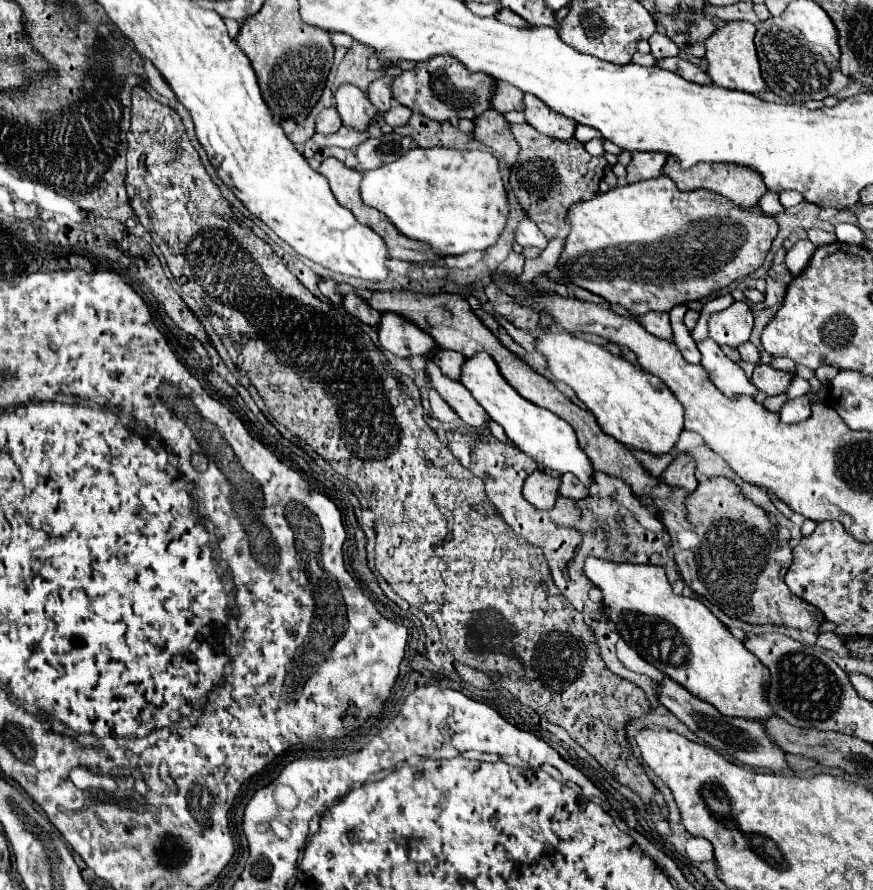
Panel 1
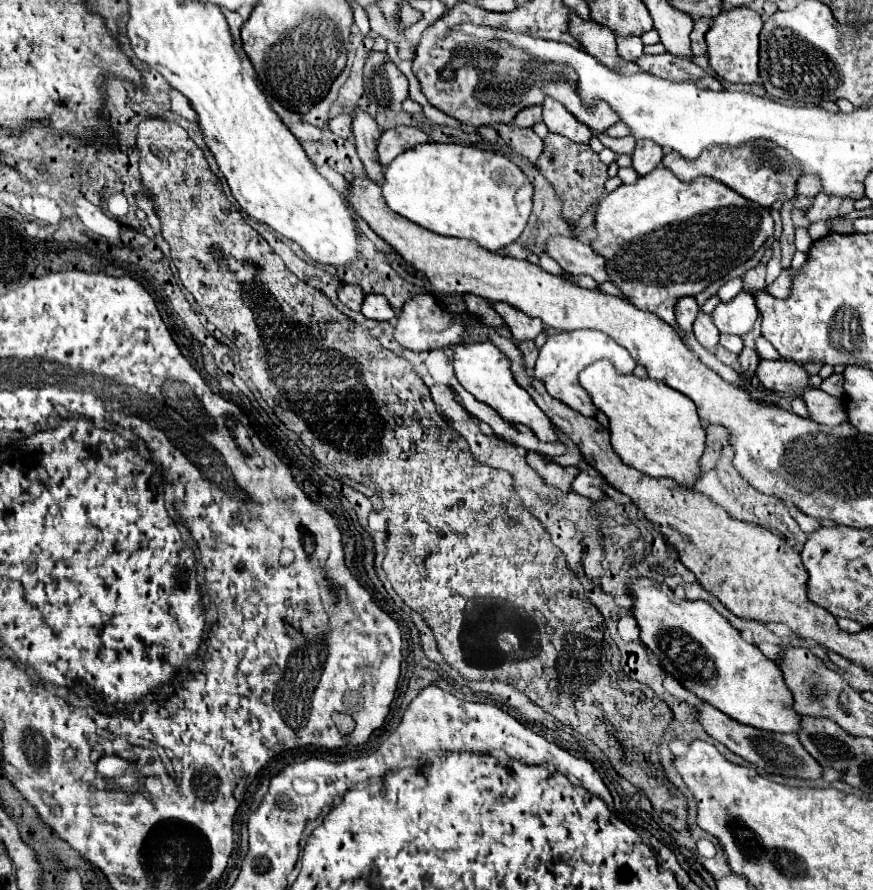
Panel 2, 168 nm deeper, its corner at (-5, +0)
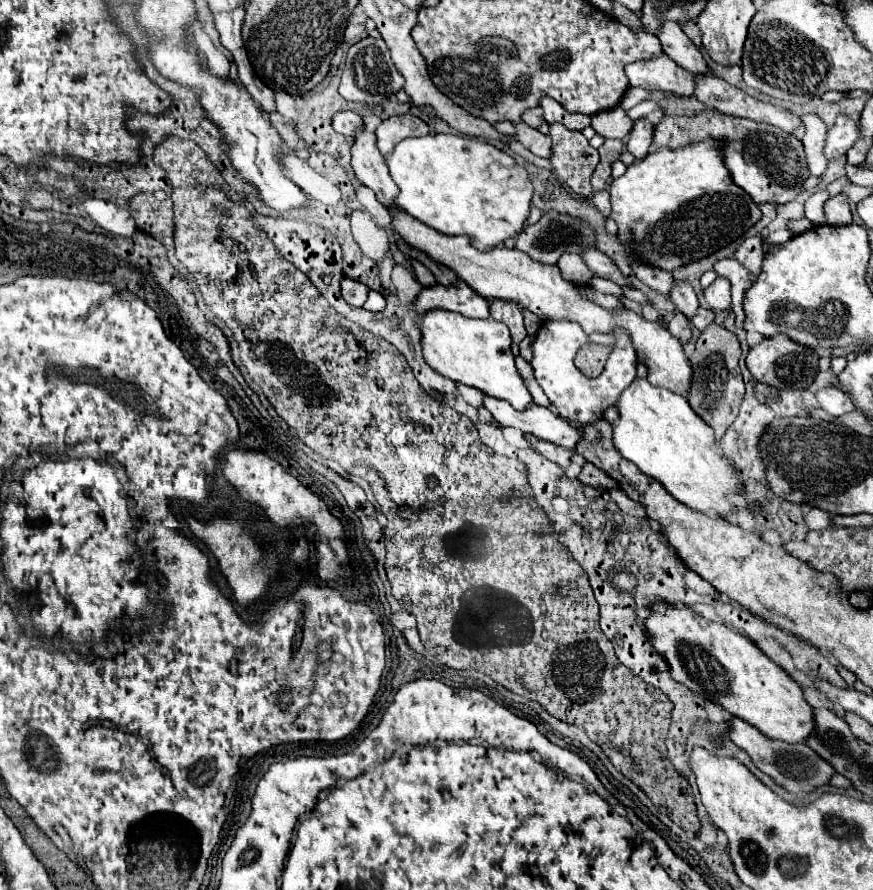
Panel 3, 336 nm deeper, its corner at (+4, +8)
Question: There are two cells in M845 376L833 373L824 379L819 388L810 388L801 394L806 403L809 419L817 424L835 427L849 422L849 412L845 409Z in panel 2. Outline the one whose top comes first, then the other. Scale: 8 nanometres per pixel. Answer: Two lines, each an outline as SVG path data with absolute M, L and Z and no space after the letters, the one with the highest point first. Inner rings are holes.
M833 373L830 377L827 379L824 379L819 389L822 389L826 392L826 394L830 394L831 396L834 396L835 398L844 399L845 397L845 390L844 390L844 384L845 382L845 376L843 373L836 374Z
M810 388L801 394L806 403L809 419L817 424L835 427L849 422L849 412L845 409L844 399L835 398L819 388Z

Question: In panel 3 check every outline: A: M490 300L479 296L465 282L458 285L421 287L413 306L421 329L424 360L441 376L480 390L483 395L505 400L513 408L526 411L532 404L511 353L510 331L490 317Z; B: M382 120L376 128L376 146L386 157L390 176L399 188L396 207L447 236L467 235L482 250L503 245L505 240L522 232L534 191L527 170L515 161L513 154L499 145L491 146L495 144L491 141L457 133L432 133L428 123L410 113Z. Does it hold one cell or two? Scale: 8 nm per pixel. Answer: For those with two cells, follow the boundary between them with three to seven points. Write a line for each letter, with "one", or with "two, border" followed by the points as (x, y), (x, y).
A: two, border (489, 317), (478, 319), (448, 310), (431, 310), (420, 321)
B: two, border (431, 133), (405, 137), (386, 157)

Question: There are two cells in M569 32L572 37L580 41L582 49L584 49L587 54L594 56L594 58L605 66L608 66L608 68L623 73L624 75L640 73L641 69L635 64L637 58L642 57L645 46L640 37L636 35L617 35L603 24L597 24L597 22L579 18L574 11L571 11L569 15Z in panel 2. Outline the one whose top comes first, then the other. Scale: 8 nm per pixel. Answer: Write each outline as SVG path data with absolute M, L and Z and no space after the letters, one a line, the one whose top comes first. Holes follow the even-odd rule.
M574 11L569 15L569 32L580 41L582 49L594 56L600 63L624 75L640 73L641 69L633 62L619 56L615 32L603 24L579 18Z
M616 34L615 38L617 52L620 57L624 58L624 60L635 63L637 58L642 57L645 45L640 37L636 35L622 36Z

